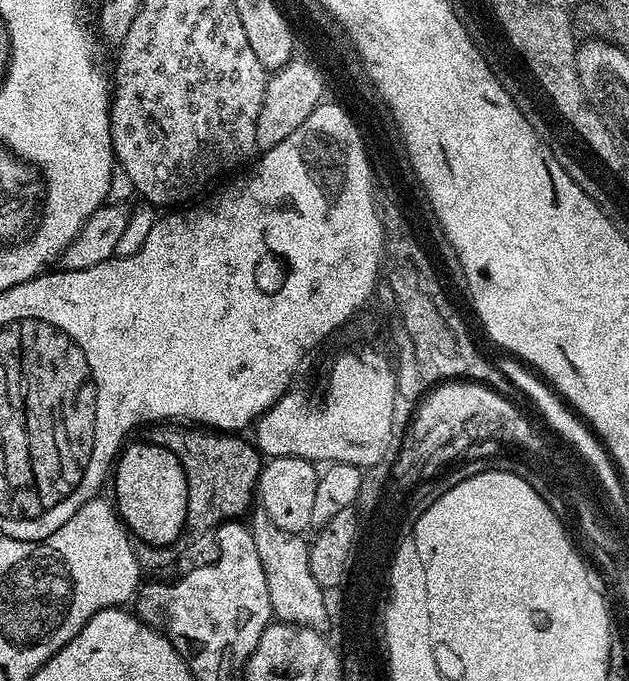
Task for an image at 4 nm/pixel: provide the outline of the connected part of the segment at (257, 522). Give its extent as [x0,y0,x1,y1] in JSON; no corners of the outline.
[251,506,324,624]

